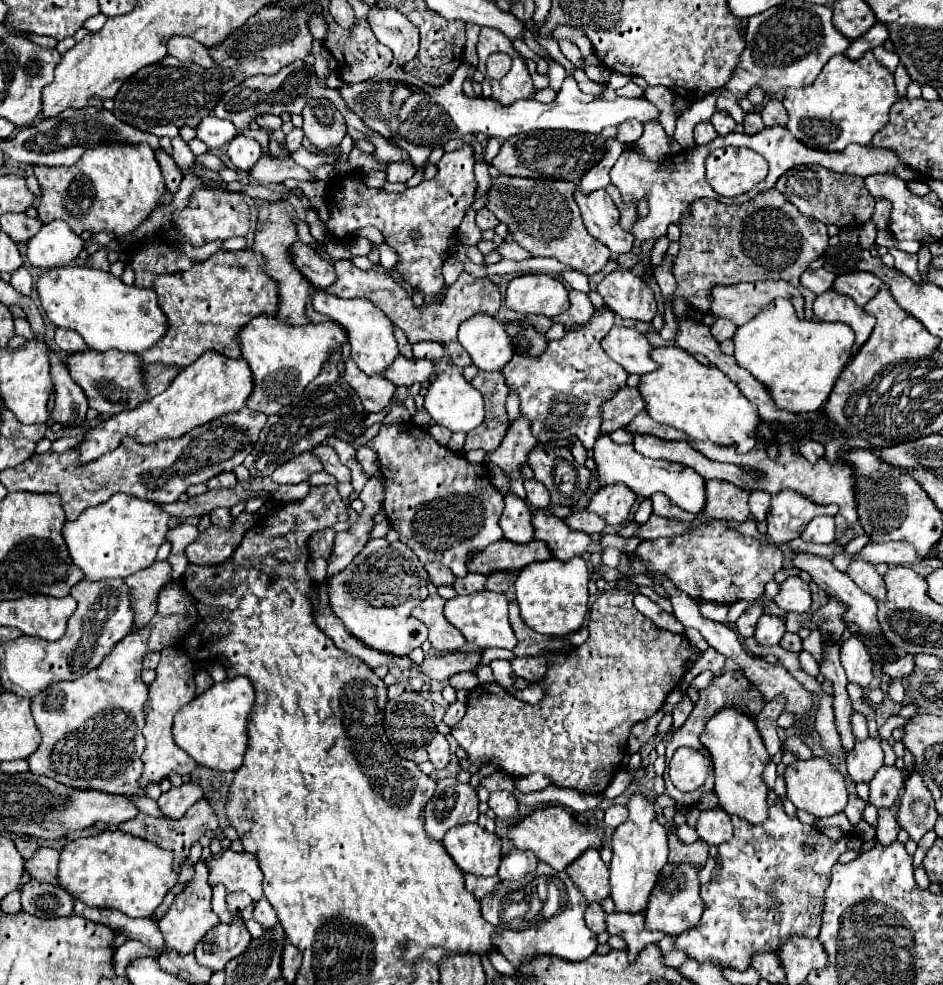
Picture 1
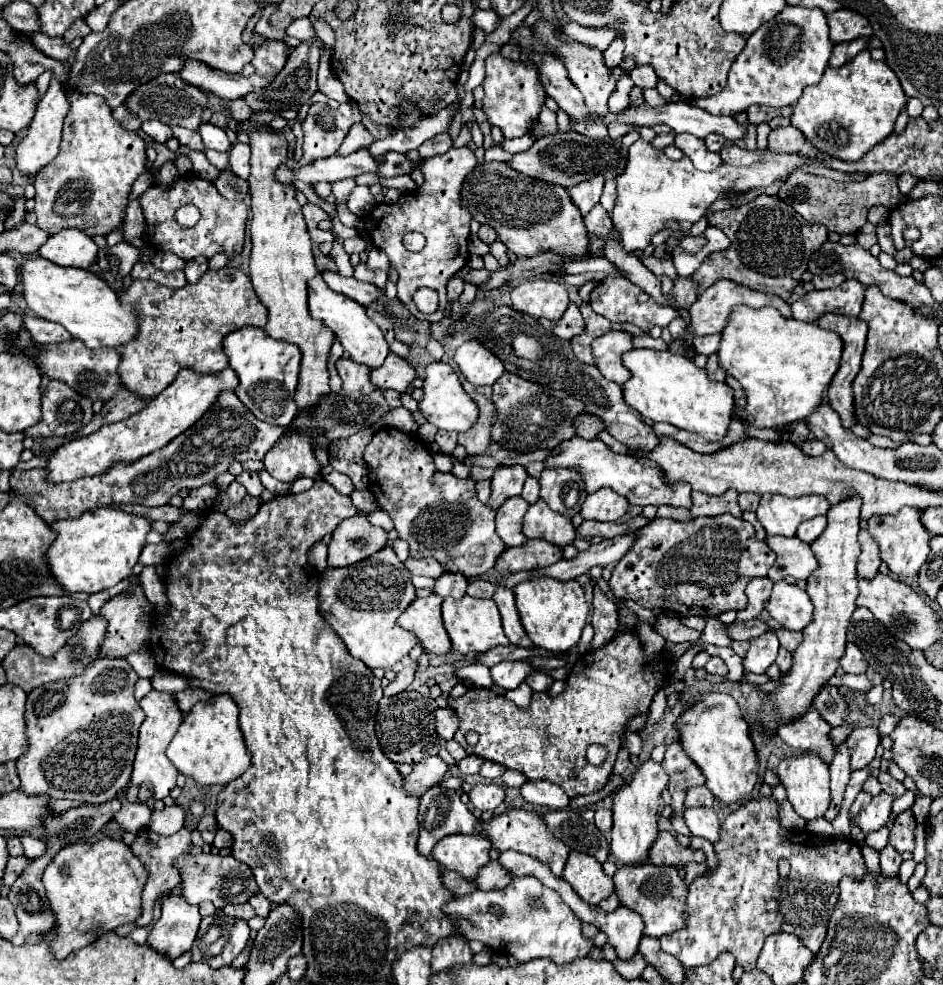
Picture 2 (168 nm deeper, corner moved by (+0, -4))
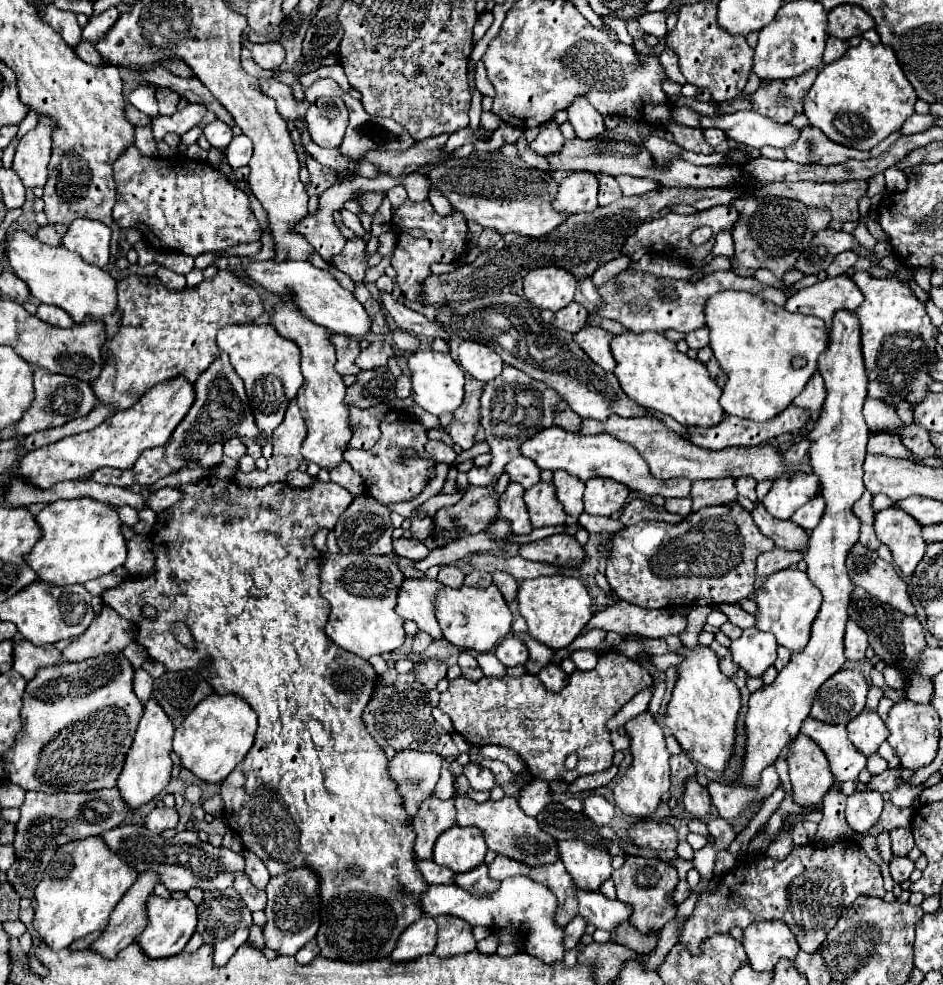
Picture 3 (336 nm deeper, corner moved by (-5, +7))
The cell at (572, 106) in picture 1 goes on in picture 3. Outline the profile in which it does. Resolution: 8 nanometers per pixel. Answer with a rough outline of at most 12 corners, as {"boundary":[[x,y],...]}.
{"boundary":[[757,112],[701,116],[727,138],[755,150],[785,150],[799,128],[777,124]]}

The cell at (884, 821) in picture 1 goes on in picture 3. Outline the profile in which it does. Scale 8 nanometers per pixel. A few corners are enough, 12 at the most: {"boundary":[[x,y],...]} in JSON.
{"boundary":[[893,856],[889,870],[895,884],[909,880],[915,864],[907,856]]}

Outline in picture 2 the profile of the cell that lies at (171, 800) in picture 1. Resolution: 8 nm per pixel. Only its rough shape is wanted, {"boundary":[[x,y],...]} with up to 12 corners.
{"boundary":[[174,803],[152,811],[148,827],[174,835],[184,827],[188,811]]}

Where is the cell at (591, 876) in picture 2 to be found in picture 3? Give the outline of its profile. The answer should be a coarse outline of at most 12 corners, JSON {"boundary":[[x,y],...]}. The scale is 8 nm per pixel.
{"boundary":[[557,842],[559,860],[581,890],[611,878],[605,844]]}

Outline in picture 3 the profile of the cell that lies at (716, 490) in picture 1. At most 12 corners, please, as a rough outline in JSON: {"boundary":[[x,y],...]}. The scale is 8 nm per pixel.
{"boundary":[[697,480],[693,512],[737,500],[735,480]]}

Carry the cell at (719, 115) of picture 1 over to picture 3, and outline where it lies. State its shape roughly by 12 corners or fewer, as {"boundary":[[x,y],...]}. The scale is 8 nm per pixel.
{"boundary":[[719,128],[703,130],[705,142],[719,146],[727,138]]}

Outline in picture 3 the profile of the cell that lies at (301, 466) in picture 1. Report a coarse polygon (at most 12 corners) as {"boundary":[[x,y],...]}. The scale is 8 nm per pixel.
{"boundary":[[295,398],[273,434],[265,470],[235,474],[237,484],[261,488],[297,470],[305,420]]}

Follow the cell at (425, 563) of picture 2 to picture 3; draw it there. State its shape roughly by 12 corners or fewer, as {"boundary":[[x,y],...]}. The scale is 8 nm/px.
{"boundary":[[393,540],[393,552],[403,558],[423,560],[429,548],[419,540]]}

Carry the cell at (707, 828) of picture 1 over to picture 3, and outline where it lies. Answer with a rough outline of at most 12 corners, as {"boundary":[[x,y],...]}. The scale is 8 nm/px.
{"boundary":[[695,776],[685,780],[685,810],[705,816],[711,796]]}

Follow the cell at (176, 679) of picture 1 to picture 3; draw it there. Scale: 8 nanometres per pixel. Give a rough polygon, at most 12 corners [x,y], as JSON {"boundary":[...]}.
{"boundary":[[151,698],[117,788],[129,810],[171,780],[173,722]]}

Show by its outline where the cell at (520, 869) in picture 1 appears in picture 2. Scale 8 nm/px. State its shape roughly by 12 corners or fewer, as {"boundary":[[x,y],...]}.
{"boundary":[[496,859],[476,877],[482,891],[504,889],[512,881]]}

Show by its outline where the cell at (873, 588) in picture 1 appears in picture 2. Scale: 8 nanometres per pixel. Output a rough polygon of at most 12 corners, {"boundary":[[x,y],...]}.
{"boundary":[[860,531],[858,575],[872,579],[882,563],[868,531]]}

